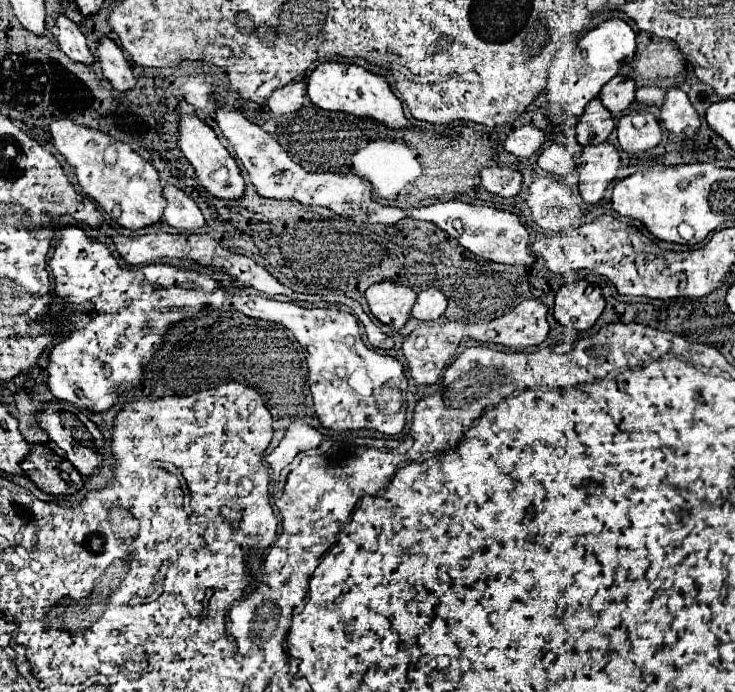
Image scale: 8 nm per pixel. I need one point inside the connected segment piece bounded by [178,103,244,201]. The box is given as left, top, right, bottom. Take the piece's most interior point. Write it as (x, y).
(217, 171)

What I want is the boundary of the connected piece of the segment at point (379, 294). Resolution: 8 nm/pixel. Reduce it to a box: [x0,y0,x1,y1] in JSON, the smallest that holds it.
[364,281,416,331]

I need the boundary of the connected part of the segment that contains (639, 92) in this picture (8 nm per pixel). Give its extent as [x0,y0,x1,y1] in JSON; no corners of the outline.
[635,86,665,107]

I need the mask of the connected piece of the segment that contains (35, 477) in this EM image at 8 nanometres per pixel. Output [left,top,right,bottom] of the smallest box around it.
[22,445,84,497]

